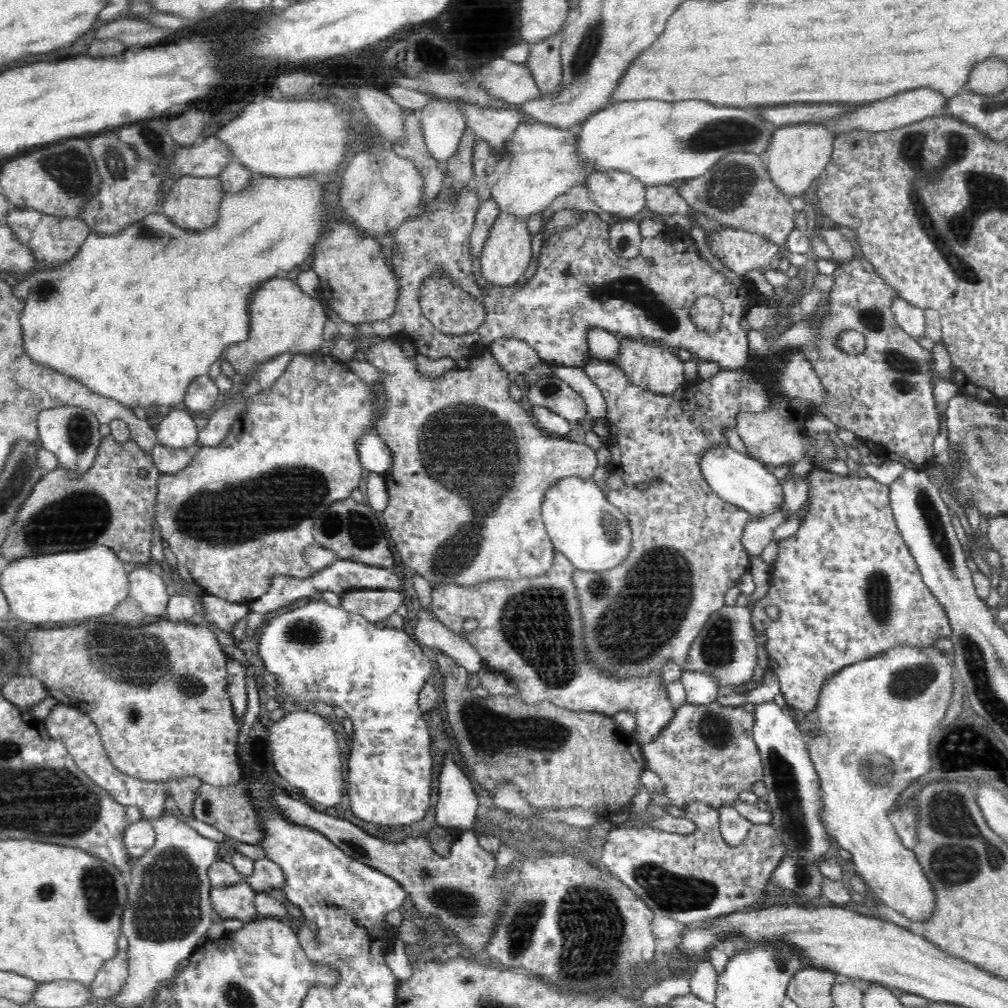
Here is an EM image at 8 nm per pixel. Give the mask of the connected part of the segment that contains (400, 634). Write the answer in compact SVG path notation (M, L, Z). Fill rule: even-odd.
M315 596L309 599L309 602L294 608L289 612L284 612L278 617L268 620L268 623L264 624L262 632L260 632L260 642L258 646L258 653L262 658L264 666L269 673L272 673L278 677L278 684L274 686L273 695L269 695L270 698L275 698L279 702L280 706L286 700L293 700L296 702L300 709L314 710L313 704L317 700L327 703L328 705L340 706L345 710L347 717L352 720L354 729L354 746L350 750L350 757L348 761L348 795L350 796L350 807L352 807L352 813L356 818L360 818L366 822L374 822L374 824L388 824L388 826L394 826L394 824L412 824L412 822L418 822L422 820L428 808L430 808L430 796L432 796L432 776L436 772L436 768L432 766L432 754L430 754L430 734L426 730L426 722L422 717L423 712L418 704L418 698L420 690L424 688L427 680L432 676L432 662L430 658L422 651L417 640L412 640L408 634L402 629L396 629L393 626L386 625L384 628L377 628L375 623L367 621L366 618L359 616L359 614L352 614L343 607L331 606L321 596ZM356 732L374 732L374 738L380 736L380 732L386 732L386 736L390 734L390 742L374 742L374 746L370 744L362 744L362 746L356 746Z

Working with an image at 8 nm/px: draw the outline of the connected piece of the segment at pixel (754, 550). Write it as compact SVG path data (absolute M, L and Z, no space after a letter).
M777 511L766 516L762 516L759 520L757 516L750 518L750 523L742 532L741 543L744 545L749 556L760 556L762 550L772 542L772 534L774 529L780 526L782 522L786 522L786 518L791 512Z

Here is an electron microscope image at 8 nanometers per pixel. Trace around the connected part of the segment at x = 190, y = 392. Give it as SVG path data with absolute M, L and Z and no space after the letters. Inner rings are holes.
M208 373L200 377L196 377L187 388L186 396L184 397L184 404L190 410L190 413L209 411L213 407L219 405L222 399L220 390Z

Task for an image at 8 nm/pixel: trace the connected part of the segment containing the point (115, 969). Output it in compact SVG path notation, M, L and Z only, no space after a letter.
M118 951L114 958L106 961L98 971L96 978L89 984L88 989L92 998L104 1001L122 990L129 978L129 956L125 951Z

